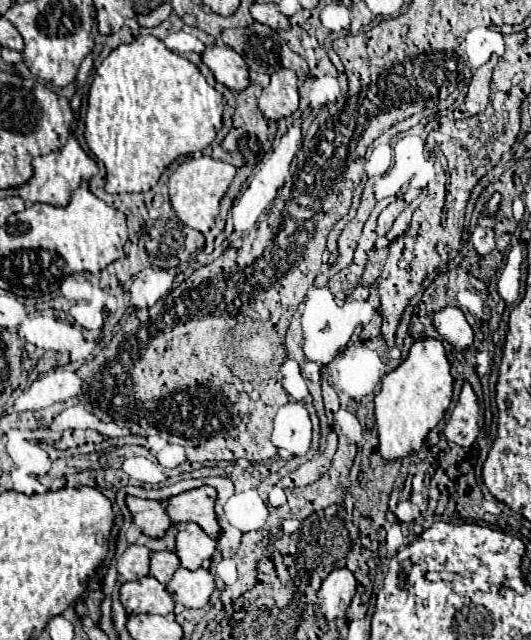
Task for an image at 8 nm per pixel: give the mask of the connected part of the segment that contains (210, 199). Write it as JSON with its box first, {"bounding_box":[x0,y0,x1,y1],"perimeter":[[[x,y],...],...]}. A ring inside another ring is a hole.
{"bounding_box":[168,155,236,233],"perimeter":[[[196,155],[188,157],[178,169],[172,173],[168,189],[170,189],[170,203],[180,221],[192,229],[198,229],[202,233],[210,231],[216,217],[218,217],[218,205],[226,189],[230,187],[232,179],[236,175],[236,169],[230,163],[218,161],[208,155]]]}

